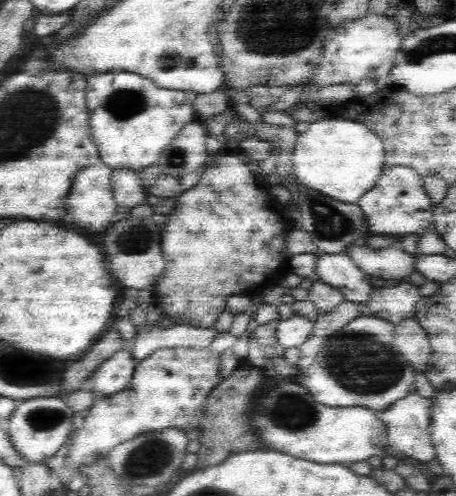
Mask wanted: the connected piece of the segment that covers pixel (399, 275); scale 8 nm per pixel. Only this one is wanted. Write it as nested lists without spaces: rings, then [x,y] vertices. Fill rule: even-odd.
[[[397,245],[384,249],[353,246],[347,248],[346,253],[363,271],[385,280],[403,281],[416,271],[416,255],[407,253],[402,248],[397,247]]]

